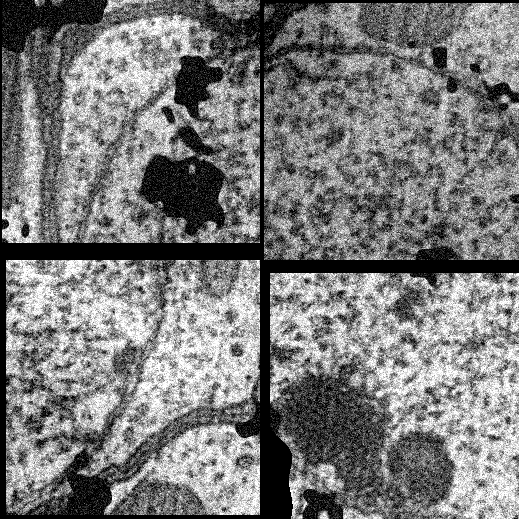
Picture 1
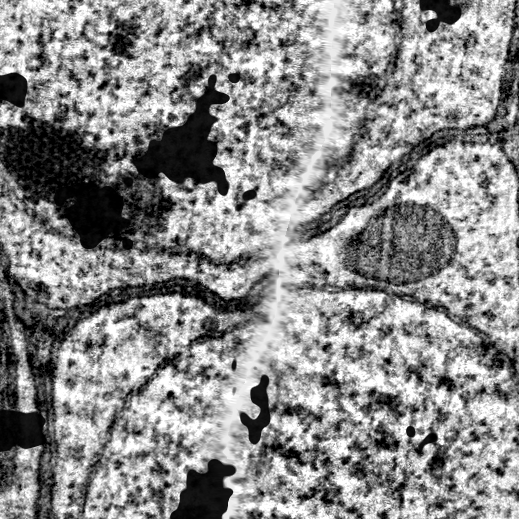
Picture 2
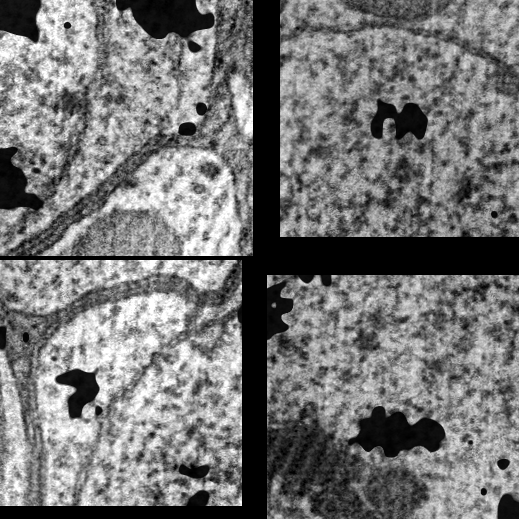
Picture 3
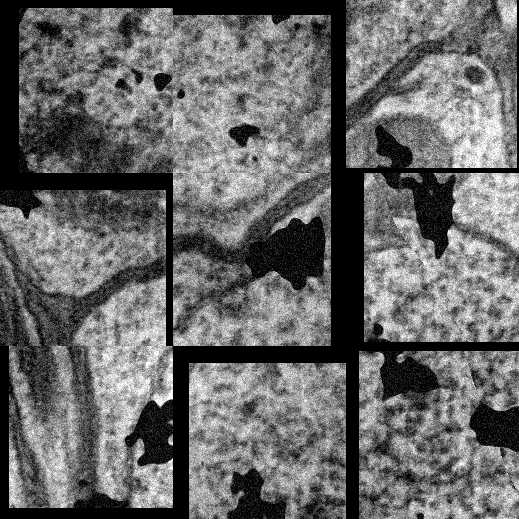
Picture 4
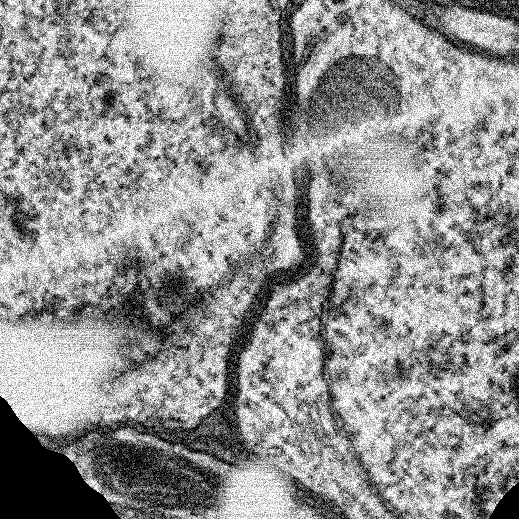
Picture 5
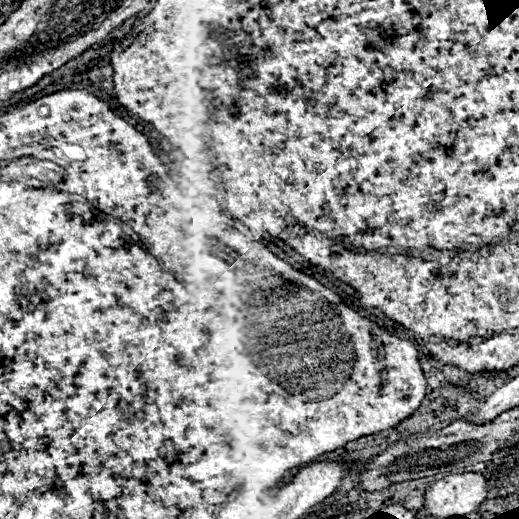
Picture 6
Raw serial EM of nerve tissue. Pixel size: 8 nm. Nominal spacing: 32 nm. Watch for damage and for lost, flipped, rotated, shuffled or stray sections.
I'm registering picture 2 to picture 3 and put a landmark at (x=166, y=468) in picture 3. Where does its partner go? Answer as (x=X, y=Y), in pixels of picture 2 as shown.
(x=176, y=469)

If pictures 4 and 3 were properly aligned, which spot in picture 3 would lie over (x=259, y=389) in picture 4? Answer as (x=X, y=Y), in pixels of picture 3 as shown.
(x=199, y=411)

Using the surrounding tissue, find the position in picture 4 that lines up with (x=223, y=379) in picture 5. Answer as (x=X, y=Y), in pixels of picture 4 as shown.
(x=101, y=282)

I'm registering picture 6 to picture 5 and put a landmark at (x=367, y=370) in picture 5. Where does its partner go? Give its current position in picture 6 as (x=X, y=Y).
(x=59, y=235)

